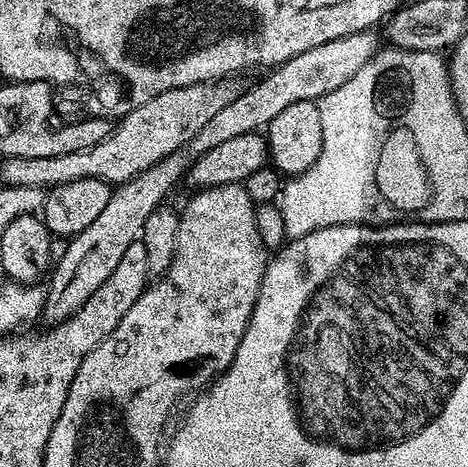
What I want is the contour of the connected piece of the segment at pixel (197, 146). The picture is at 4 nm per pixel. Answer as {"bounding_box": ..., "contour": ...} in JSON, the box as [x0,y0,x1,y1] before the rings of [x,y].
{"bounding_box":[42,32,382,325],"contour":[[[355,32],[342,38],[334,38],[330,42],[322,42],[322,46],[314,46],[314,50],[306,50],[294,58],[281,64],[279,68],[271,69],[253,88],[245,87],[238,98],[230,102],[230,106],[222,106],[210,122],[206,122],[189,138],[187,144],[179,152],[171,152],[154,166],[142,170],[134,178],[124,184],[116,184],[110,194],[110,202],[102,209],[102,214],[86,226],[77,236],[71,237],[64,248],[64,253],[59,253],[54,267],[47,281],[48,292],[44,296],[44,311],[42,320],[45,325],[61,324],[70,318],[102,282],[114,272],[122,254],[134,243],[141,239],[146,218],[156,207],[163,205],[164,200],[179,180],[185,179],[186,173],[192,163],[206,150],[214,150],[214,146],[226,142],[226,138],[234,138],[238,134],[248,134],[257,130],[267,129],[268,124],[280,113],[283,108],[290,106],[290,102],[302,100],[319,101],[320,97],[330,94],[342,86],[351,76],[356,74],[371,56],[375,56],[382,47],[382,41],[375,36],[376,32]]]}

